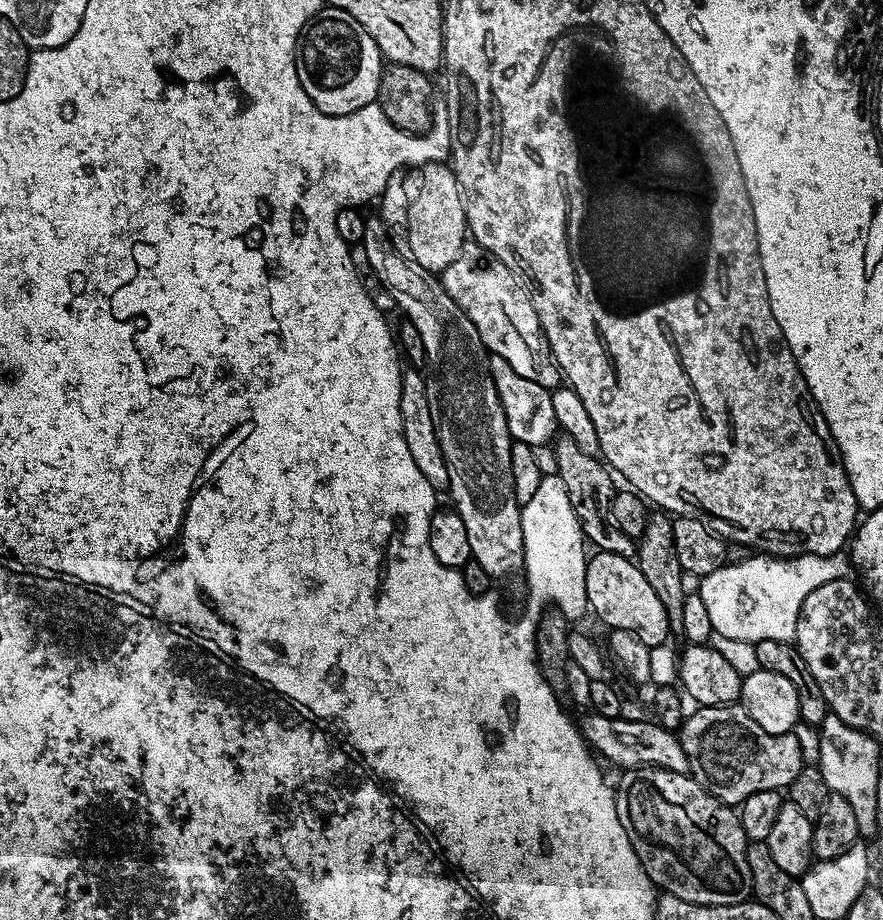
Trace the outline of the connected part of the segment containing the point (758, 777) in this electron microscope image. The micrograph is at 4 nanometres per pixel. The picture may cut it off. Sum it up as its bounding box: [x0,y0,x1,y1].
[678,703,805,806]

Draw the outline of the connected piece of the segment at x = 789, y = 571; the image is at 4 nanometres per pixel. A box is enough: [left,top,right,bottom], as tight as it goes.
[698,551,853,645]

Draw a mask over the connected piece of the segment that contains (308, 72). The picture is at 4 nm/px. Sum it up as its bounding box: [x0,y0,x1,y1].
[296,6,380,116]

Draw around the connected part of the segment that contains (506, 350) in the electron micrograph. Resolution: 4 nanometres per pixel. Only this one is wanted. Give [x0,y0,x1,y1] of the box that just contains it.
[438,243,562,390]

